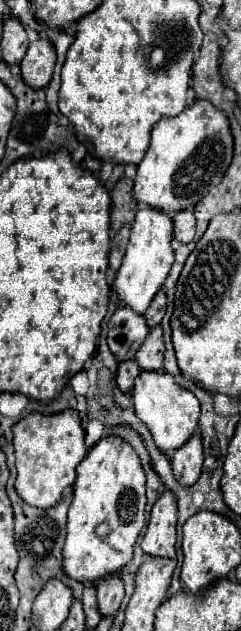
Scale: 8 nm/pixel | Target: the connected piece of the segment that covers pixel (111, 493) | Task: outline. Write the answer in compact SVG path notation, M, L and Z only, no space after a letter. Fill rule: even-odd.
M117 436L101 438L85 456L85 460L77 466L73 502L67 514L67 540L63 546L63 568L65 572L81 582L93 582L119 572L133 558L133 546L139 538L139 532L145 524L145 470L141 466L141 458L133 450L133 446Z

